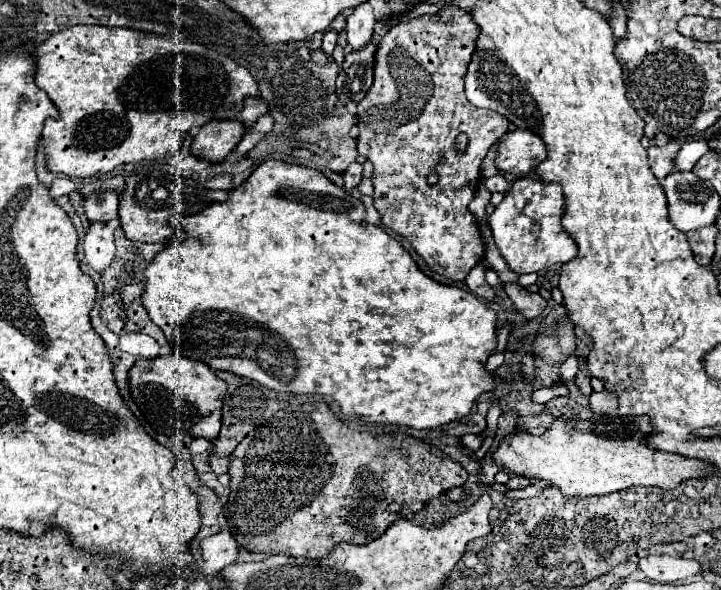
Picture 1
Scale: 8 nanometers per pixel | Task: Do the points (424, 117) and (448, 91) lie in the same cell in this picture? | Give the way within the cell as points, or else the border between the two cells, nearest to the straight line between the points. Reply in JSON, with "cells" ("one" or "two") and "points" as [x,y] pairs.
{"cells":"one","points":[[445,121]]}

